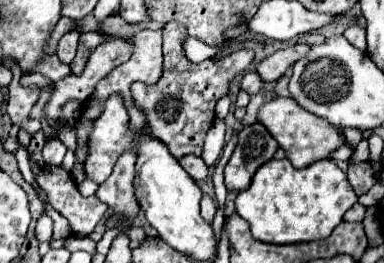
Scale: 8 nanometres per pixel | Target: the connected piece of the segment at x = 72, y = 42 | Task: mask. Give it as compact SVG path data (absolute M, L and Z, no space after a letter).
M71 30L60 39L56 53L61 62L70 65L73 61L77 52L80 35L79 32Z

